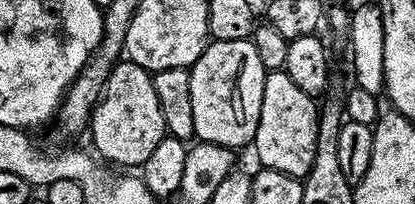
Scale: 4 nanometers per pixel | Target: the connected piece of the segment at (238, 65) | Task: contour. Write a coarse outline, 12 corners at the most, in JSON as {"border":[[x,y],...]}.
{"border":[[211,40],[191,69],[202,143],[254,141],[269,69],[250,40]]}

